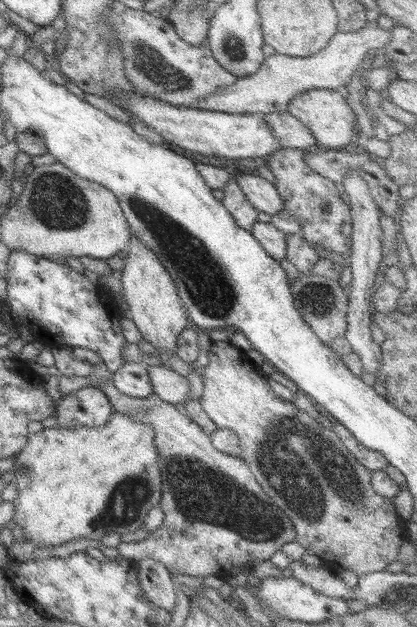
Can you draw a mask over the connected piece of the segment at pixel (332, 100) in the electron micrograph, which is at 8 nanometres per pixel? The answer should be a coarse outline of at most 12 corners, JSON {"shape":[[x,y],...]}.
{"shape":[[340,90],[297,94],[286,111],[317,148],[357,142],[357,116]]}

